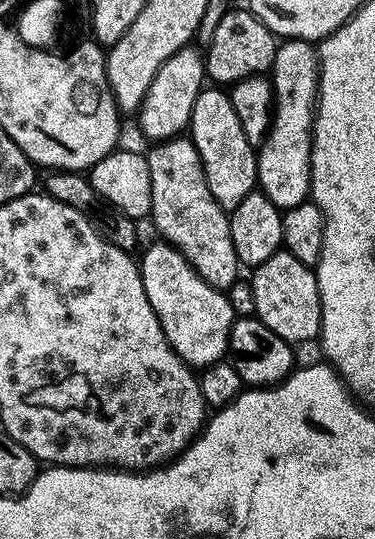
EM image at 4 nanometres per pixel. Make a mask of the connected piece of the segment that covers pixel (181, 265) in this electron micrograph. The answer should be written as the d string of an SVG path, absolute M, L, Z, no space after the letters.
M156 242L145 252L140 252L139 266L147 301L151 301L155 317L159 317L159 325L163 325L171 349L175 349L177 356L194 369L222 362L229 349L229 334L235 318L228 294L203 281L173 244Z

